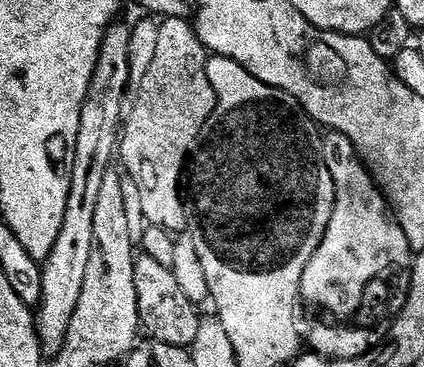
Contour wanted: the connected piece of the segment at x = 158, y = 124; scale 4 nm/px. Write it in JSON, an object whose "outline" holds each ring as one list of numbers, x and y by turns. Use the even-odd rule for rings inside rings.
{"outline":[[165,17,159,22,158,48,154,60,143,76,138,90,134,111,123,122,118,157,126,168,127,176,138,183,138,195,142,195,142,211,149,226,169,229,172,235,180,235,188,228,188,213,182,200,182,174,202,127,210,119,216,106,216,92,208,74,209,52,198,39,193,22,183,17]]}

